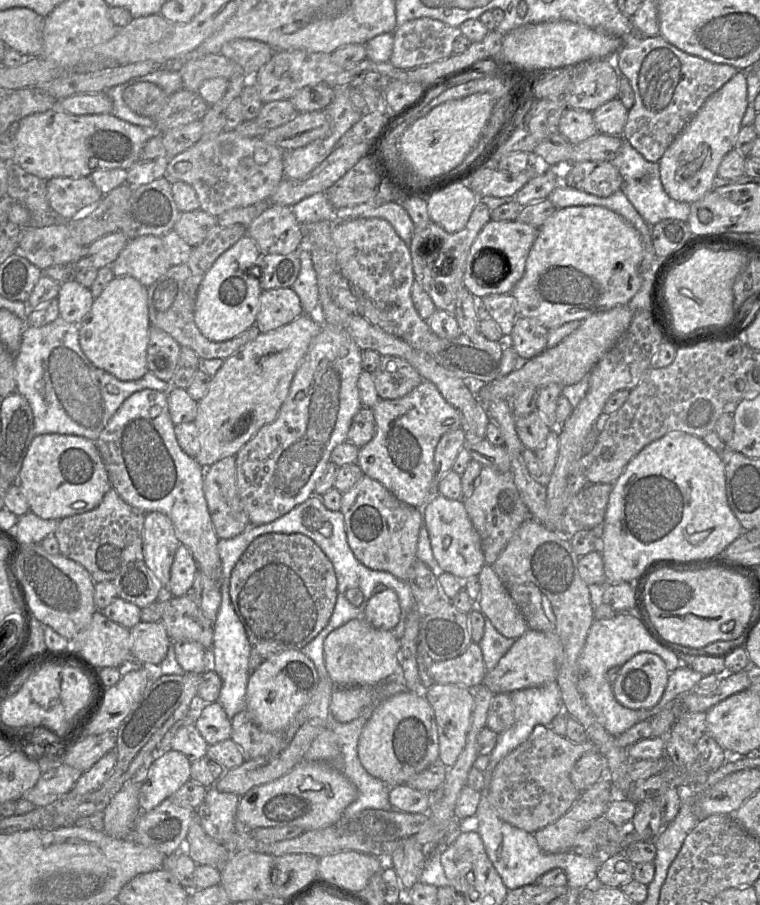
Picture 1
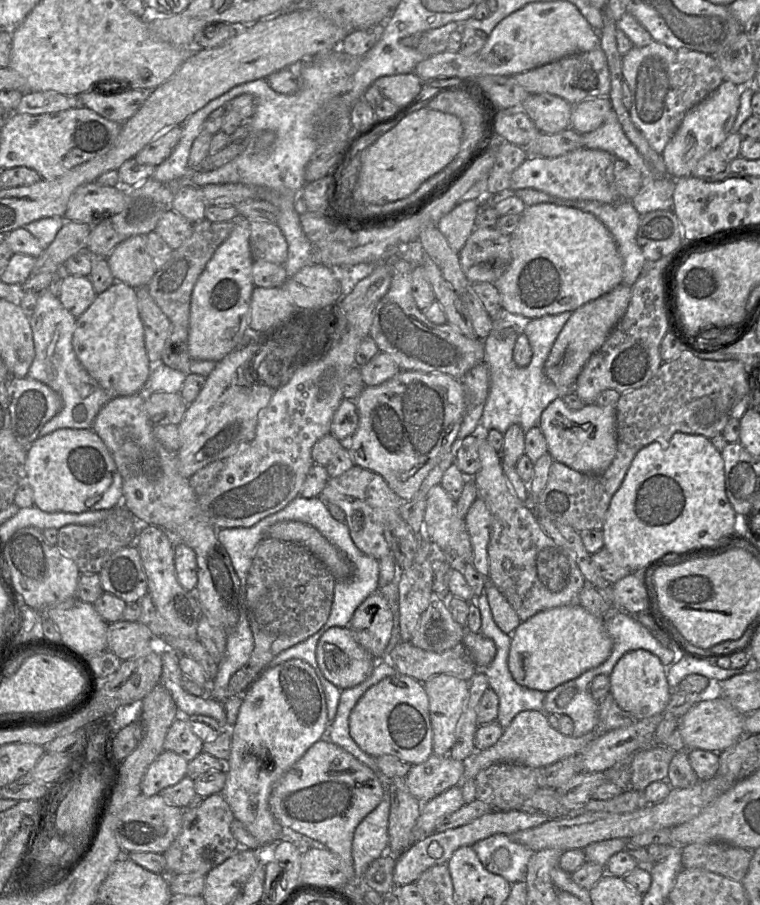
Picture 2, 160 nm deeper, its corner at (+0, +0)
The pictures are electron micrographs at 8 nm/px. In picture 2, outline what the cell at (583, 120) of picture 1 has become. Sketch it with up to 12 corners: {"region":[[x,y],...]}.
{"region":[[549,93],[521,105],[547,134],[571,127],[572,107]]}

